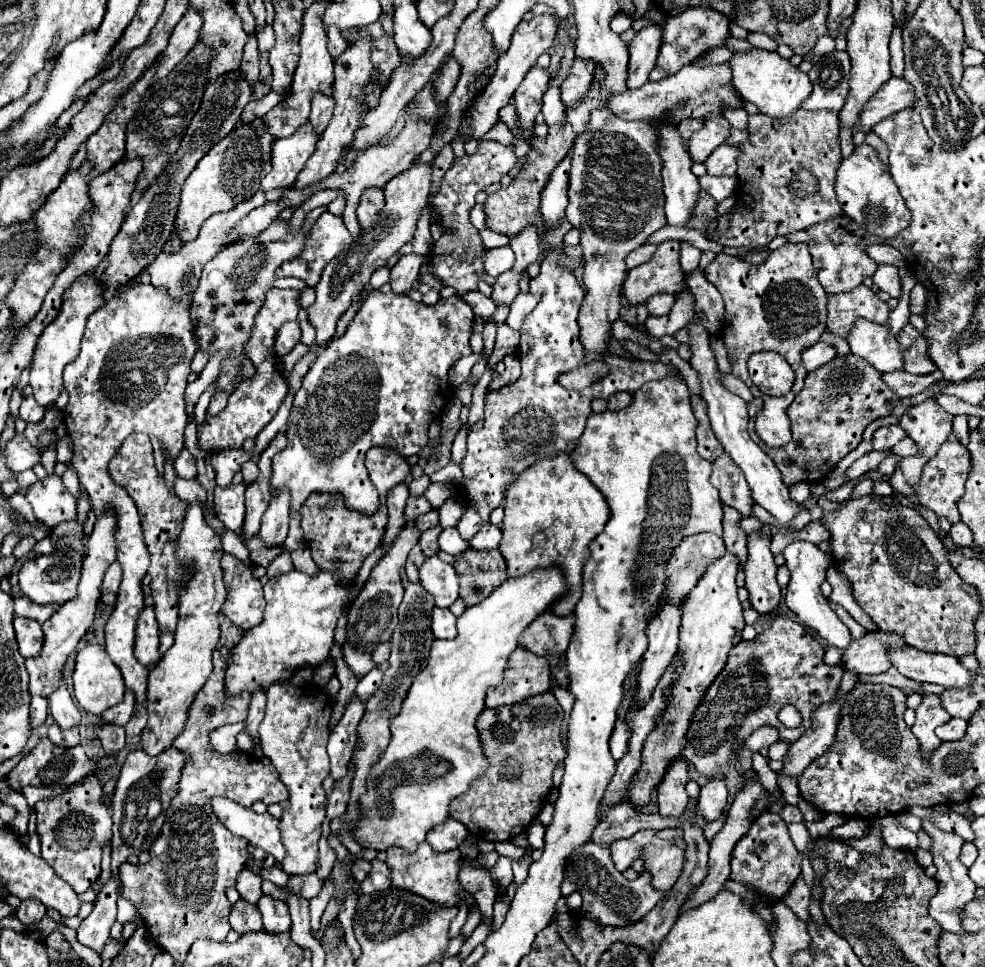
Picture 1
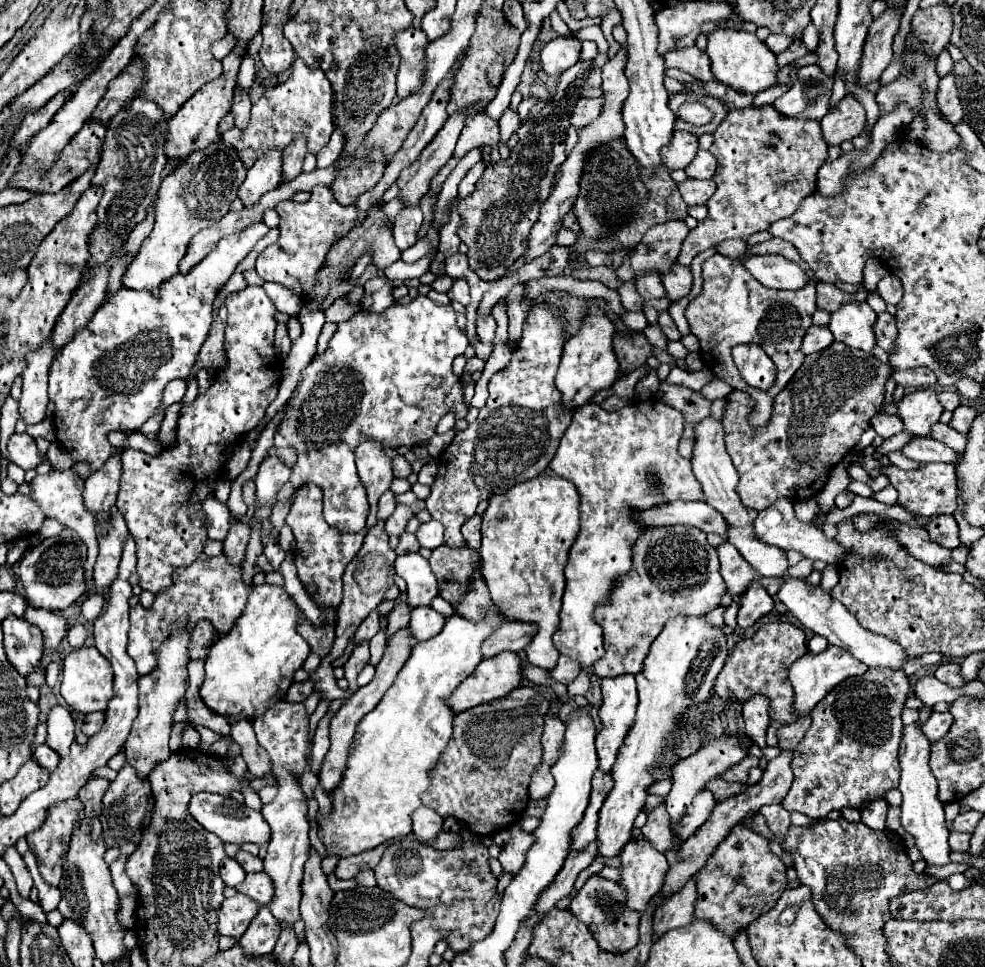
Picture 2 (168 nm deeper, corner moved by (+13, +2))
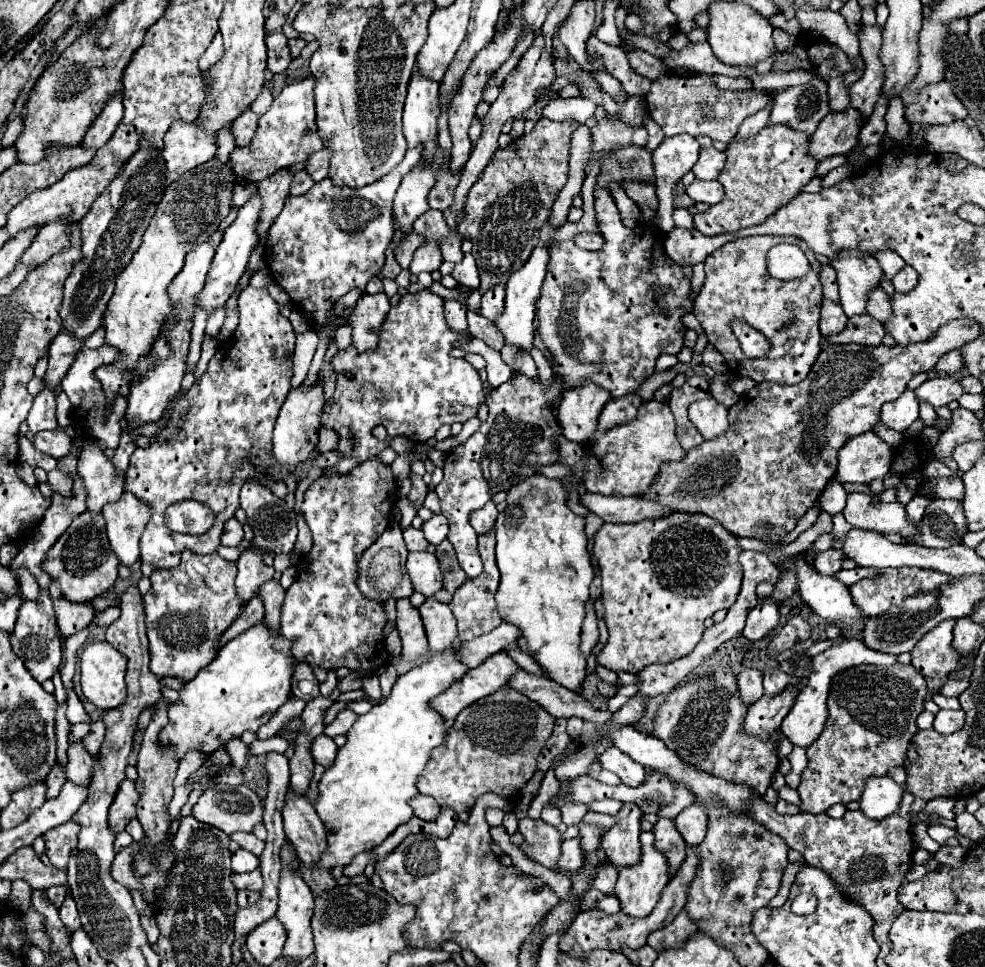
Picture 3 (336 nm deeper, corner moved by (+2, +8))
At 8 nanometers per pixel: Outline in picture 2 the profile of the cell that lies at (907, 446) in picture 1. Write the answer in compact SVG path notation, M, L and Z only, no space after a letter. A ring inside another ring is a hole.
M911 438L901 452L915 462L955 462L957 460L957 452L953 452L949 446L933 438Z

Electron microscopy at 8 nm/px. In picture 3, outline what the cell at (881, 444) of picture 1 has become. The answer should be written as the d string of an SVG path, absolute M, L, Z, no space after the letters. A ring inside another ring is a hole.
M904 390L900 398L884 404L880 418L888 428L904 432L918 418L918 400L914 390Z

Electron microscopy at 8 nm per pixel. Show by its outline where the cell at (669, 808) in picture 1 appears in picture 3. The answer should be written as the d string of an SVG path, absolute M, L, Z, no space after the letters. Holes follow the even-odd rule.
M660 818L654 824L654 846L656 850L660 850L668 862L668 876L672 878L678 868L682 866L684 858L686 858L686 842L682 840L680 832L676 830L674 822L670 818Z

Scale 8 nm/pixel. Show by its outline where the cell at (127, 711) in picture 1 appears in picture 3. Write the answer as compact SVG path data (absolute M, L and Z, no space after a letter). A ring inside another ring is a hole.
M98 720L98 722L92 722L92 730L88 736L82 738L82 746L90 752L90 756L96 756L96 752L100 750L102 746L102 740L104 740L104 722Z

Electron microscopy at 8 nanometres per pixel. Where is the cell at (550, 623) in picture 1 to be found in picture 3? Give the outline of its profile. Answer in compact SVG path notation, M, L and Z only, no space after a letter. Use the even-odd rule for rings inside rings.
M502 622L498 628L494 628L488 634L478 636L476 640L468 640L468 642L458 642L456 644L456 658L460 660L460 648L462 648L462 664L466 666L480 666L482 660L486 660L488 656L504 650L506 646L514 644L520 636L520 630L508 622Z

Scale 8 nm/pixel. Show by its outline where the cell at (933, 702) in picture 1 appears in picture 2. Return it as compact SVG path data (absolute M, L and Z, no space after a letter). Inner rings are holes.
M913 722L903 728L903 738L899 746L899 766L901 766L901 784L899 790L903 794L901 804L901 826L907 834L911 834L917 842L917 848L927 862L927 866L945 866L951 862L949 858L949 830L943 814L943 804L937 800L937 780L929 770L929 748L931 742L923 734L919 722Z

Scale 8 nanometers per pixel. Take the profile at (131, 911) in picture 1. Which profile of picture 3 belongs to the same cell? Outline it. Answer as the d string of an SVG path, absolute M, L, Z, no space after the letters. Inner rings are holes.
M124 780L120 784L120 792L116 794L112 806L110 806L110 816L108 816L108 826L114 834L120 834L126 824L136 818L136 800L138 792L132 780Z

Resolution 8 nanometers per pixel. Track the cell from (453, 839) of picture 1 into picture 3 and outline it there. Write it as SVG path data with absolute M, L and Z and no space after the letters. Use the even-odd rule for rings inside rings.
M416 794L410 802L408 802L414 810L414 814L422 820L432 820L436 816L436 812L440 812L440 806L436 804L436 800L432 796L424 796L424 794Z

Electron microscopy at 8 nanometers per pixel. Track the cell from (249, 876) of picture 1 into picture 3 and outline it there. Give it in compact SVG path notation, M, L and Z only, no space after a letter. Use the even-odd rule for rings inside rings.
M238 848L232 854L232 872L238 872L238 874L252 872L252 870L258 868L258 864L260 864L260 860L252 852L248 852L244 848Z

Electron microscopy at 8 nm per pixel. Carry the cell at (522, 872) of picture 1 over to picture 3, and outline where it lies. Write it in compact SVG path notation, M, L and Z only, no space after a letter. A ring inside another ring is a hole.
M522 818L518 822L518 830L524 836L520 848L526 852L526 856L540 862L546 868L552 868L560 856L560 832L542 820L530 818Z

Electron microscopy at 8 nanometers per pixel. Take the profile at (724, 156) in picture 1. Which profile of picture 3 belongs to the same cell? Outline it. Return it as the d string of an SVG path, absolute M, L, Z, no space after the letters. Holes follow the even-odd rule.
M714 146L700 148L700 156L698 156L698 162L694 164L692 172L696 174L697 179L716 180L720 170L724 168L724 162L726 162L726 154L716 150Z

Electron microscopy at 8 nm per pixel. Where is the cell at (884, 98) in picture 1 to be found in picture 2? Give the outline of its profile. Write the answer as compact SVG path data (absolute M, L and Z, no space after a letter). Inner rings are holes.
M847 94L821 120L821 132L825 142L841 144L845 140L853 140L863 132L863 120L865 120L865 110L861 102L853 94Z

